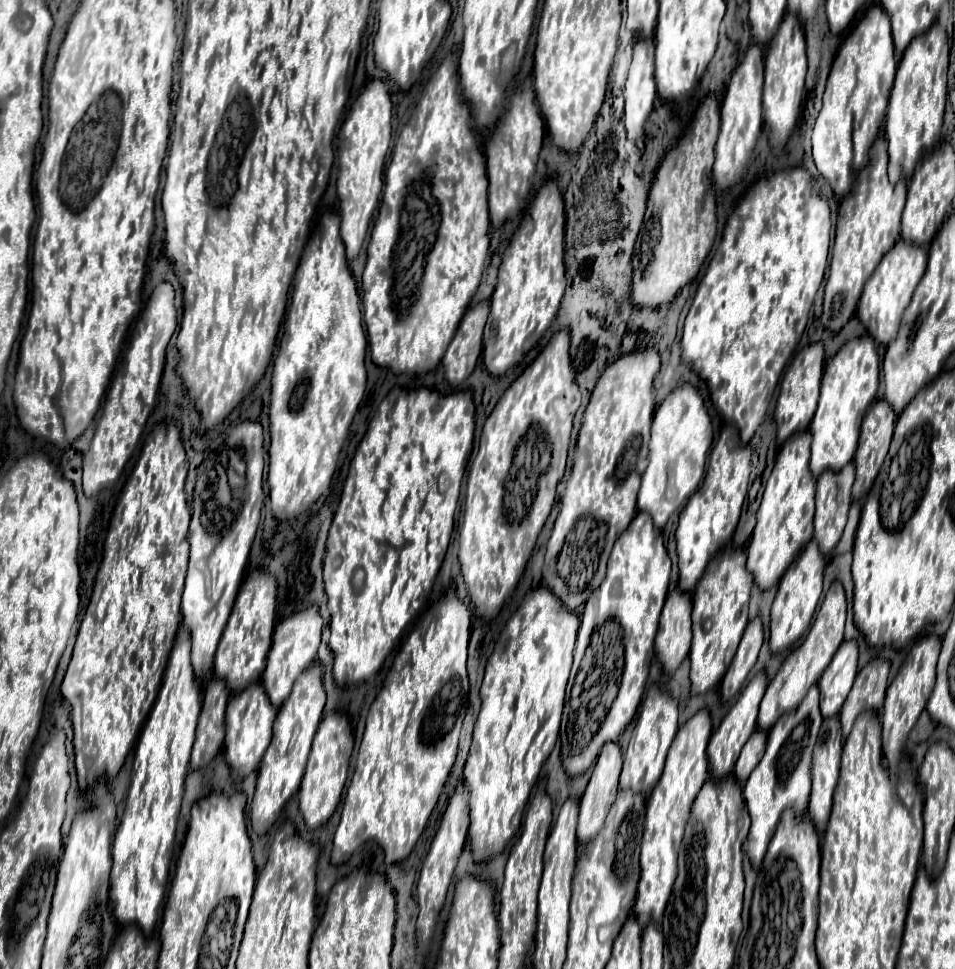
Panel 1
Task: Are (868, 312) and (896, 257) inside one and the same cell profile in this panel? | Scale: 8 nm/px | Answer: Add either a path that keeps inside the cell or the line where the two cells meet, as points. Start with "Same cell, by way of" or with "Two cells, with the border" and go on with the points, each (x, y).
Same cell, by way of (878, 300)

